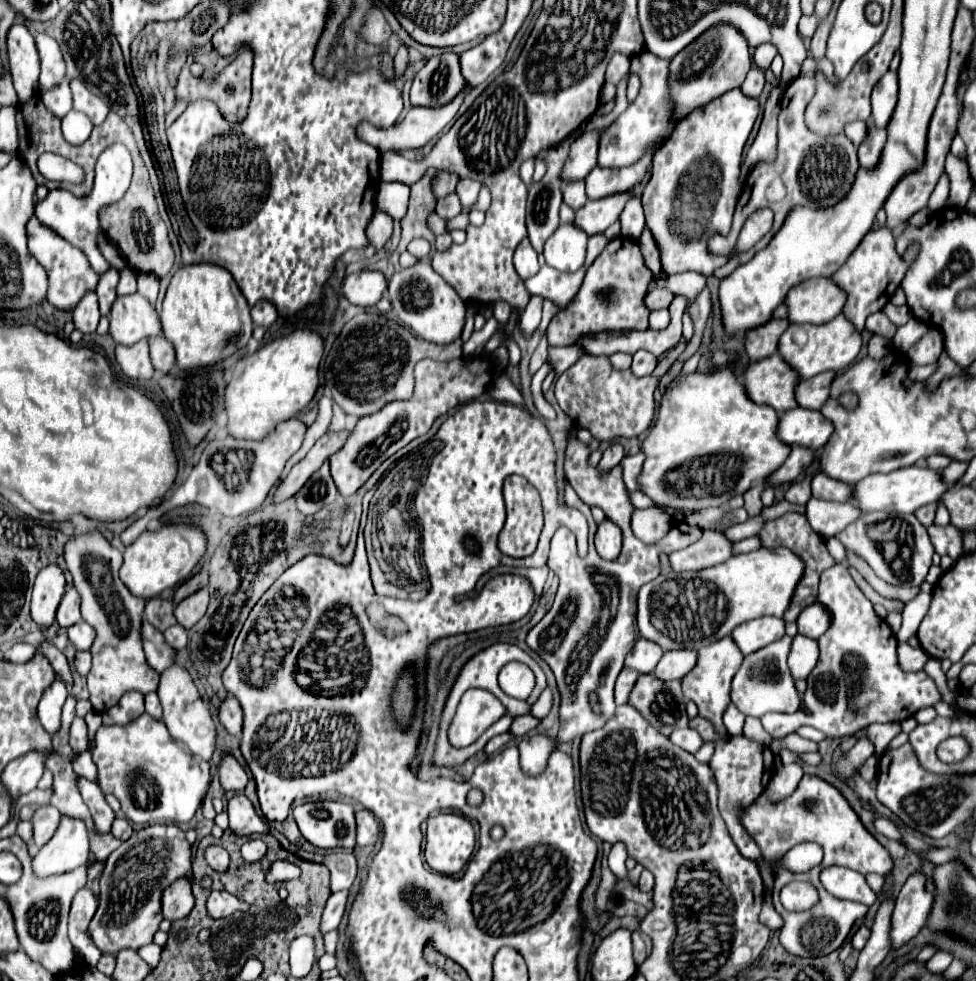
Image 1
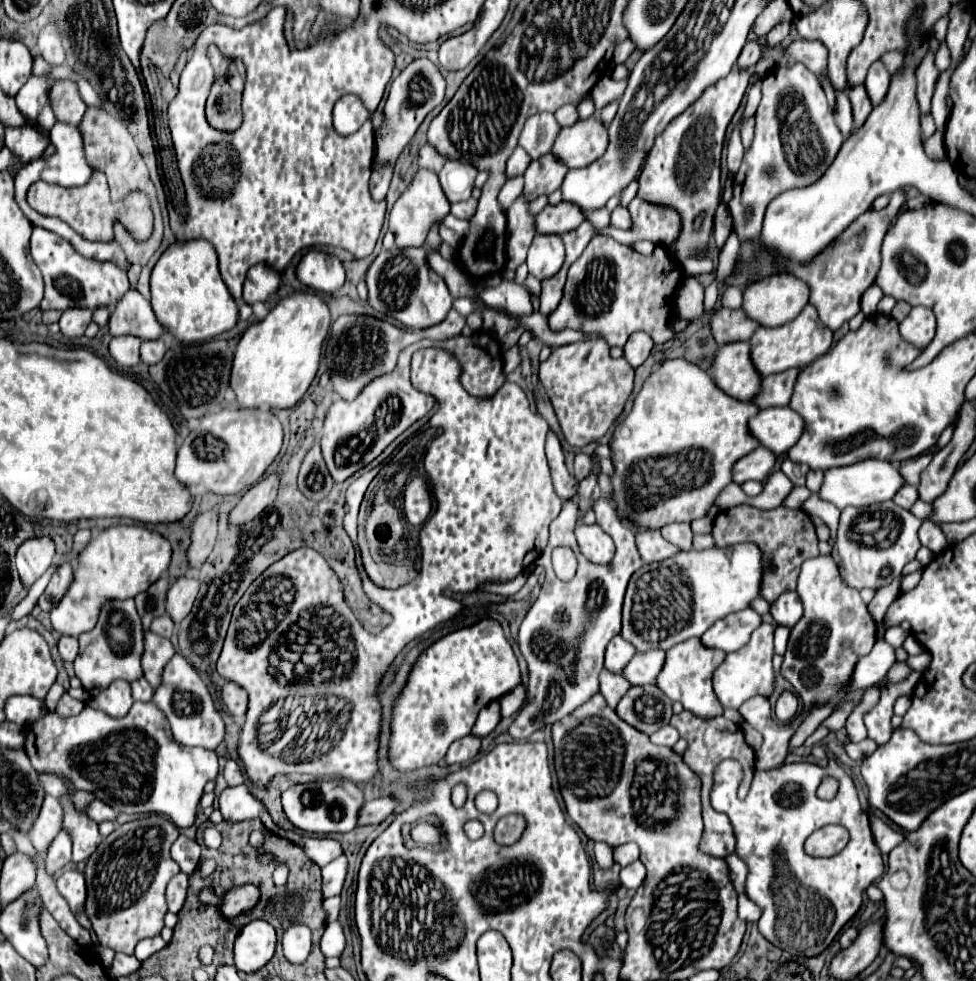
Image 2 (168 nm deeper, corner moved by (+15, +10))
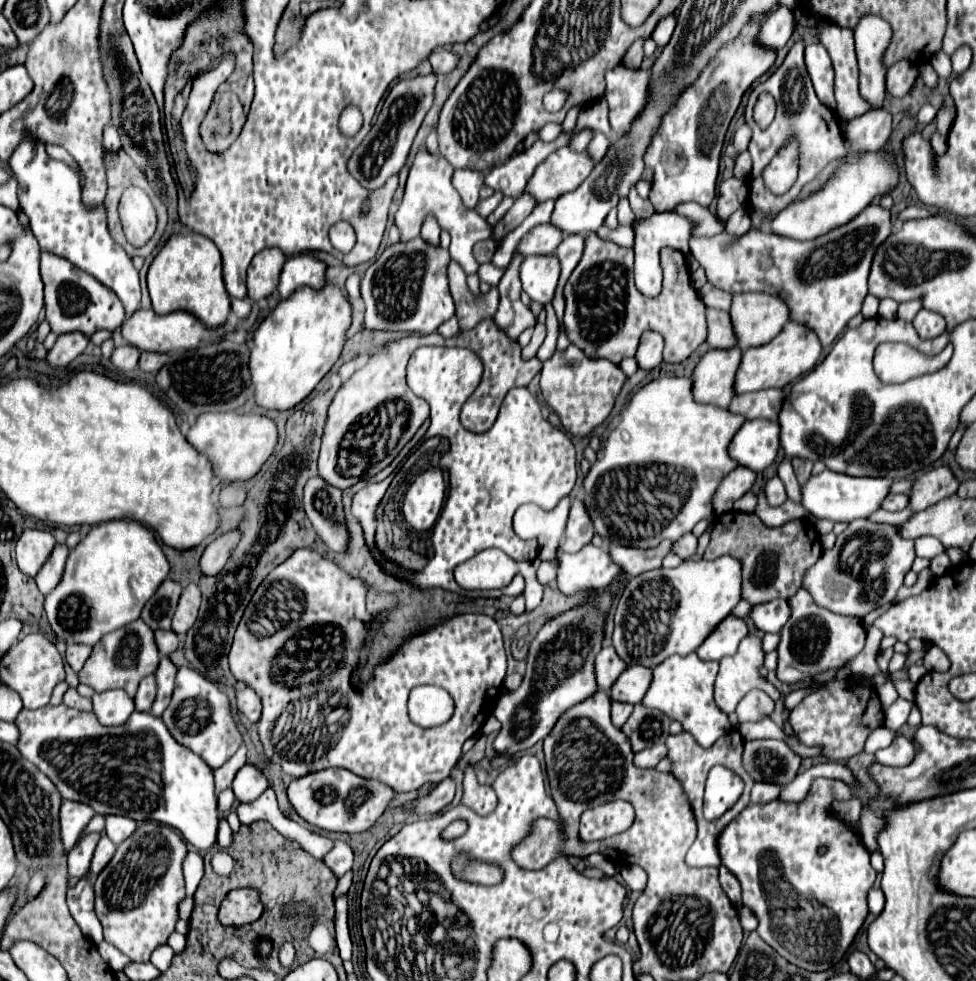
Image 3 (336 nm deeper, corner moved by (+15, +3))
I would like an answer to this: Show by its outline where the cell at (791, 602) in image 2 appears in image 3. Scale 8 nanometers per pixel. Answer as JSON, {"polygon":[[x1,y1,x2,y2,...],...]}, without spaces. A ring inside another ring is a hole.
{"polygon":[[771,600,769,604,753,606,749,618,763,632,781,632,781,628,789,620,787,600]]}

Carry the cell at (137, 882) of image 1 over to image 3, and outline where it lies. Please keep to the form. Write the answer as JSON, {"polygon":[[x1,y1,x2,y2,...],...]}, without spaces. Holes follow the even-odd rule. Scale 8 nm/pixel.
{"polygon":[[143,822,133,836,117,846,113,860,95,880,95,910,105,930,105,940,127,954,133,962,147,962,151,952,165,944,177,924,177,906,185,898,183,860,187,856,185,840,169,826,159,822]]}

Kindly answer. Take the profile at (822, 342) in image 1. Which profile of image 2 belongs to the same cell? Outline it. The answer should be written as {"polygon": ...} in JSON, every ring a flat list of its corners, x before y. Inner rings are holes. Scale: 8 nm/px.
{"polygon":[[807,305,793,321,781,327,759,327,751,337,751,355,757,371,763,377,767,377,773,373,787,371,791,367,805,367,817,357,825,355,831,345,833,345,833,331,827,325,821,325,817,309,813,309,813,305]]}

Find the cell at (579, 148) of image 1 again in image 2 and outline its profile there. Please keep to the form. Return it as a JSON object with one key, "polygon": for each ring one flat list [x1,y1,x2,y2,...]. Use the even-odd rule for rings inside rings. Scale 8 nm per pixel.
{"polygon":[[547,153,545,157,531,161,529,169,525,171,525,197,527,201,537,199,539,195,551,195,555,189,561,187,561,181,565,177,567,169,553,157,553,153]]}

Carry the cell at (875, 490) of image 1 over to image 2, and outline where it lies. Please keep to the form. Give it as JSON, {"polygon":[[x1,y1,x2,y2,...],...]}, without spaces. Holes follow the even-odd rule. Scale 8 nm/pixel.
{"polygon":[[873,459,873,461,857,461,857,465,827,469,819,495,821,499,833,503,837,509,845,509,849,505,865,507,865,505,889,501,903,485,905,485,905,479,901,477,897,467,893,467,889,461]]}

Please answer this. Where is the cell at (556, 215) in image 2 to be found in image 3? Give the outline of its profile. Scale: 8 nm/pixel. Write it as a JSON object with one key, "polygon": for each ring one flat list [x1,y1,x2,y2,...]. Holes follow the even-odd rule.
{"polygon":[[541,224,529,230,517,244,517,256,531,256,531,254,553,254,555,248,561,244,563,234,553,224]]}

